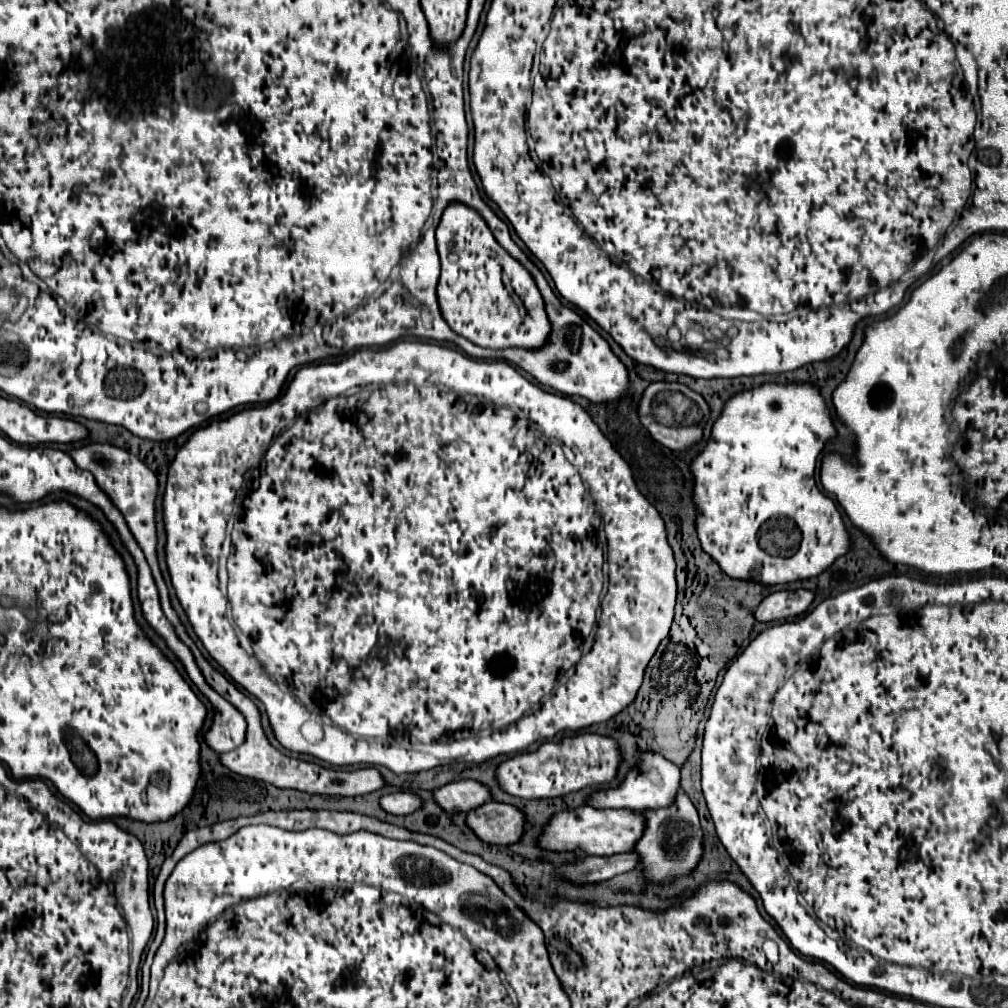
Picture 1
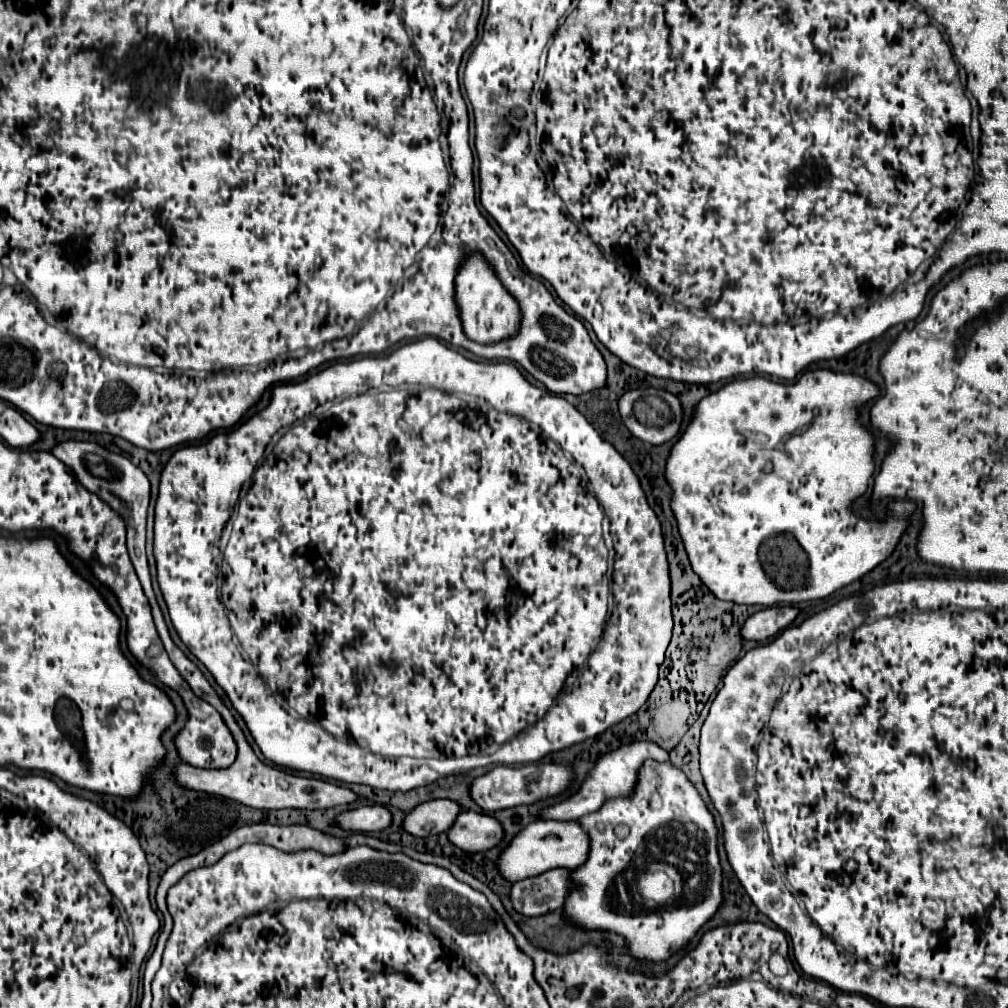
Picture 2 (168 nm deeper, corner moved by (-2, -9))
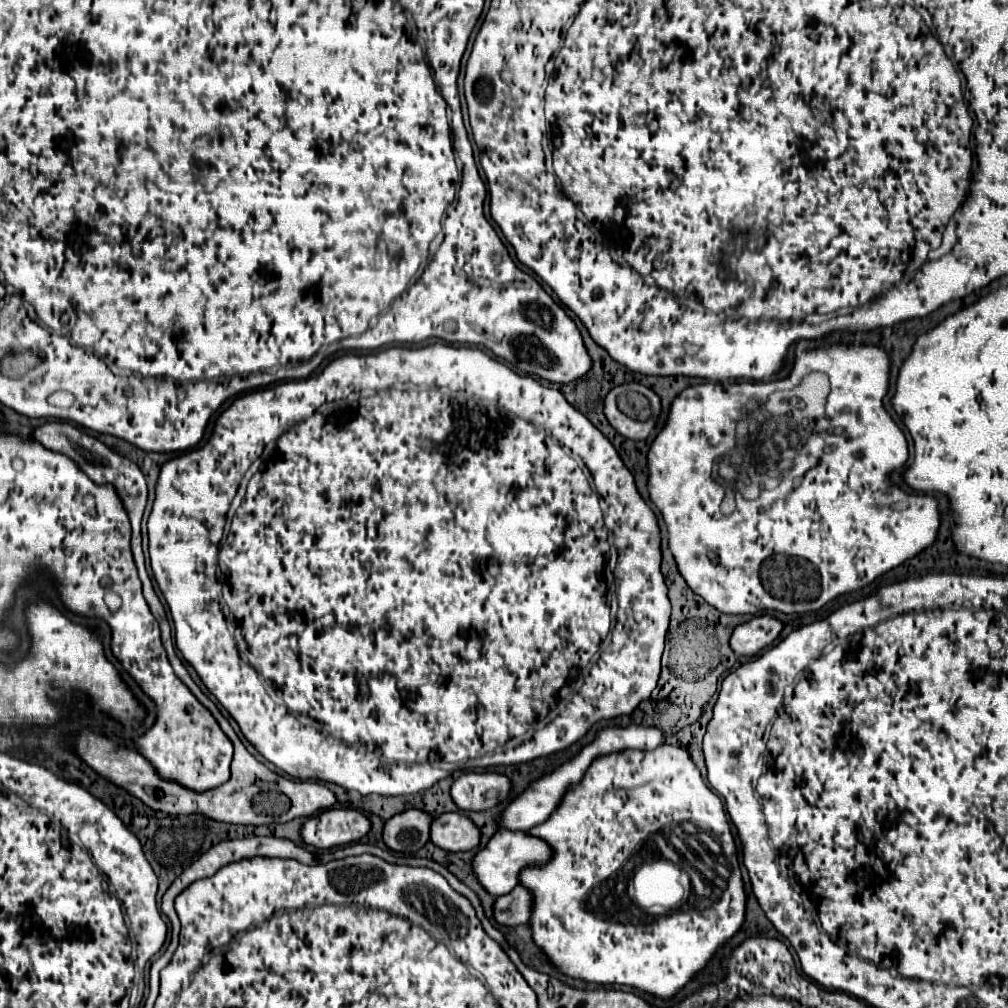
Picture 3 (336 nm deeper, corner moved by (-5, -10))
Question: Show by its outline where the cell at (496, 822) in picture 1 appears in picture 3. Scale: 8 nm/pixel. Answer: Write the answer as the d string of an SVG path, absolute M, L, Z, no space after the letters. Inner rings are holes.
M442 813L434 819L430 841L446 851L472 851L480 845L480 829L462 813Z

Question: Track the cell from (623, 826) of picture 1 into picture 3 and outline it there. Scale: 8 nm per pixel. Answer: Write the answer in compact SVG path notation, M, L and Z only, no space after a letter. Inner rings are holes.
M500 829L488 845L474 857L474 873L478 881L494 895L506 895L520 883L520 873L526 867L540 867L548 863L552 857L552 847L544 843L544 839L538 839L534 835L528 835L526 831L508 831Z

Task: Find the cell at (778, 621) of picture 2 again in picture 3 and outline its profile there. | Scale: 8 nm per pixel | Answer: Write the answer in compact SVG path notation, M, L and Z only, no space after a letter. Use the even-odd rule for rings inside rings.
M758 615L750 621L738 625L732 633L730 645L740 655L756 655L764 647L772 645L772 641L780 635L782 623L772 615Z

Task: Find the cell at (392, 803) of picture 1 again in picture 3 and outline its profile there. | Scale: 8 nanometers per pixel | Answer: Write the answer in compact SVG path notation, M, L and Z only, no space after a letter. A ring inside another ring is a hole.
M334 807L308 819L302 827L302 837L308 845L330 849L362 839L372 829L366 813L352 807Z

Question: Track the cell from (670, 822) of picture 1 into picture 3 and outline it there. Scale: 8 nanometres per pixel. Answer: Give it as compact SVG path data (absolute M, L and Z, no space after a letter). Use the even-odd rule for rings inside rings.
M664 743L656 751L628 749L596 759L582 783L568 791L558 811L528 833L544 839L554 849L550 863L522 871L520 883L534 893L530 917L532 935L550 961L574 979L598 985L634 987L668 999L680 991L744 923L746 895L724 805L720 797L704 785L700 771L682 747ZM654 859L668 859L690 877L690 907L678 909L676 915L652 917L642 913L638 905L628 899L626 883L640 865Z

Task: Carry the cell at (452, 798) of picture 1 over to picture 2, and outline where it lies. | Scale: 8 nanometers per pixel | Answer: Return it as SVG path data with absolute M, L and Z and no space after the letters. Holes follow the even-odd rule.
M429 800L407 812L403 820L403 830L417 838L435 836L447 832L459 812L461 808L453 800Z

